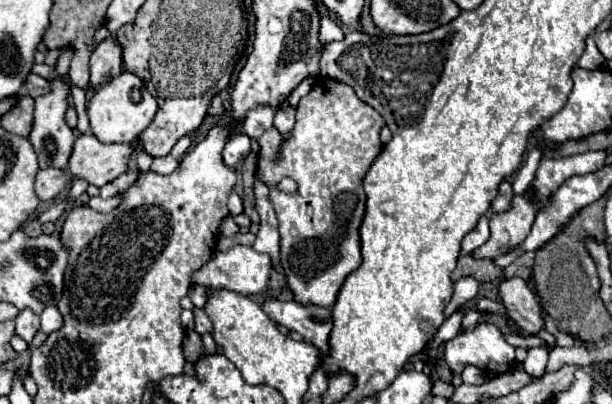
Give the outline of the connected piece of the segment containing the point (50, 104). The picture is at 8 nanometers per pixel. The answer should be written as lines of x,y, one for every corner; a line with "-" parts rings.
49,79
51,91
47,95
39,95
35,99
35,115
33,115
33,129
29,135
29,141
33,143
37,155
39,155
39,167
65,167
71,149
73,149
73,131
65,123
65,113
67,113
67,103
71,97
69,85
63,79

